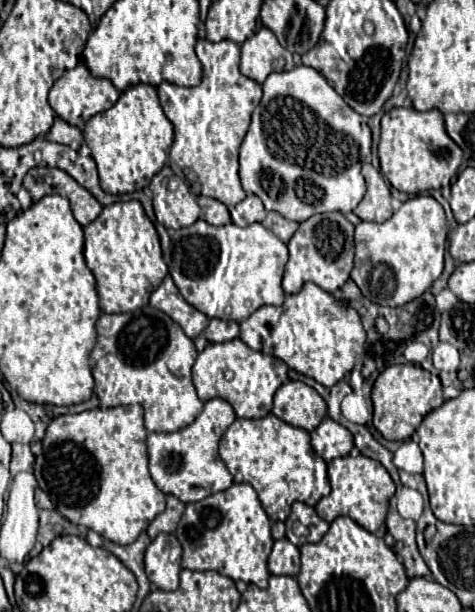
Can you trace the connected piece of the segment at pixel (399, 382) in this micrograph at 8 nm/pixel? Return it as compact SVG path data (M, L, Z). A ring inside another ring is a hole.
M405 363L405 365L391 365L387 367L373 385L373 425L377 431L389 441L405 441L411 439L421 421L433 409L439 409L445 403L441 381L437 375L425 371L421 365Z

